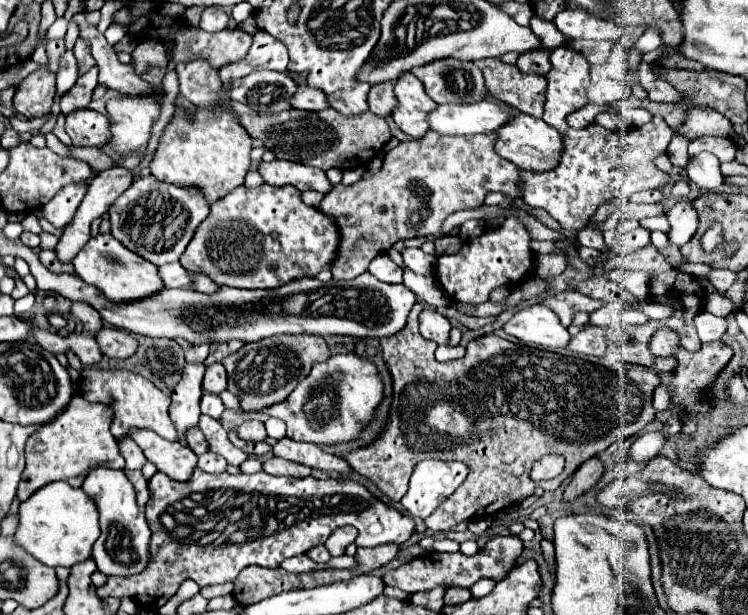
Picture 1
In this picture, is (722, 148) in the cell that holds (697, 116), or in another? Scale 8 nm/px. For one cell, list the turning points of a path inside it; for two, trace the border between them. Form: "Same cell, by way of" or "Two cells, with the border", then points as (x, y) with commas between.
Two cells, with the border (689, 142), (698, 140), (706, 136), (716, 136), (735, 139)

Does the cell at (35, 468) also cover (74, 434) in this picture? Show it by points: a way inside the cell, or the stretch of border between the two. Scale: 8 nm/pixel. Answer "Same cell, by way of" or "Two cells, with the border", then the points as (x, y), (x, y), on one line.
Same cell, by way of (69, 442)

